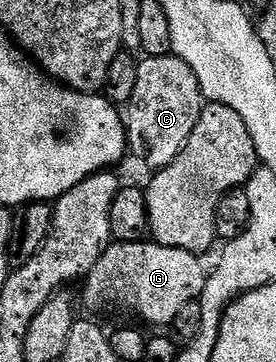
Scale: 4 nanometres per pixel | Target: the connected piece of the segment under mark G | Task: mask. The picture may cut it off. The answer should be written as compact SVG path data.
M155 241L113 242L84 281L88 308L106 311L116 307L136 313L146 322L169 326L183 305L197 302L208 276L203 260L188 250L170 249Z

